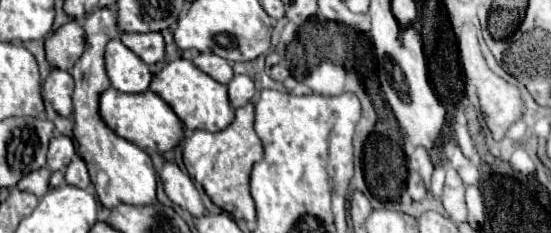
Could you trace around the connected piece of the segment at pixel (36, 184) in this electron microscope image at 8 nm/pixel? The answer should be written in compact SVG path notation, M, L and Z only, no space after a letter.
M40 168L36 172L30 172L28 176L24 176L16 188L24 190L24 192L32 192L38 198L42 198L48 192L48 178L50 178L50 170L48 168Z

